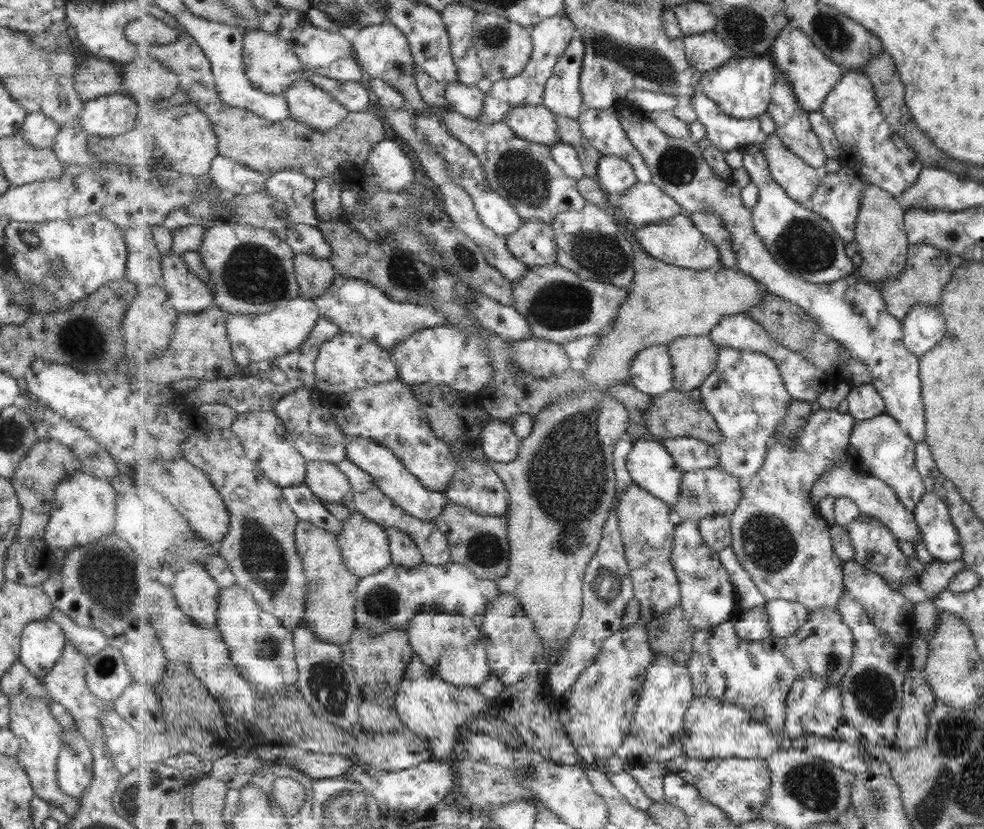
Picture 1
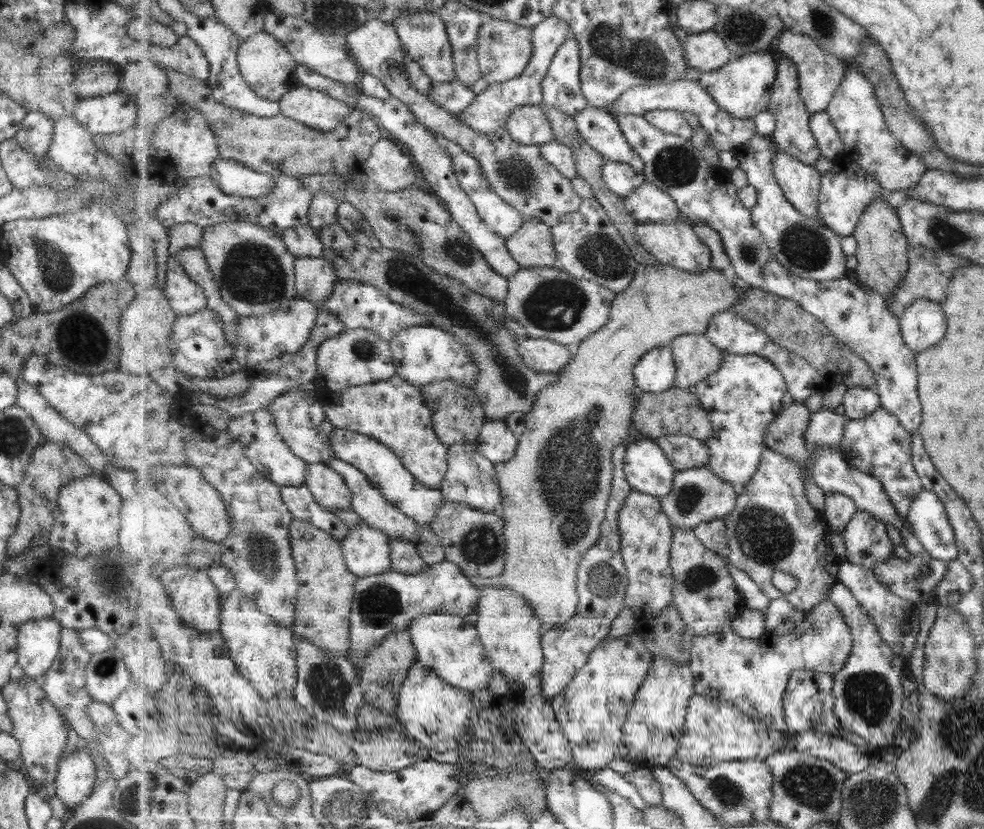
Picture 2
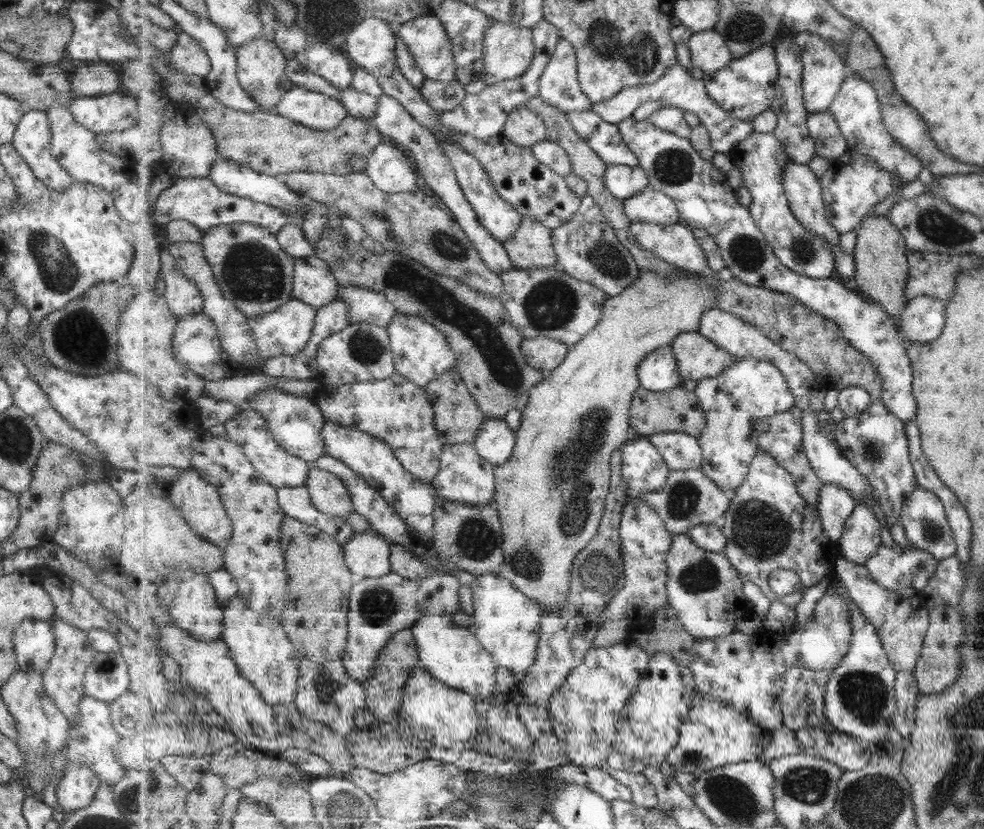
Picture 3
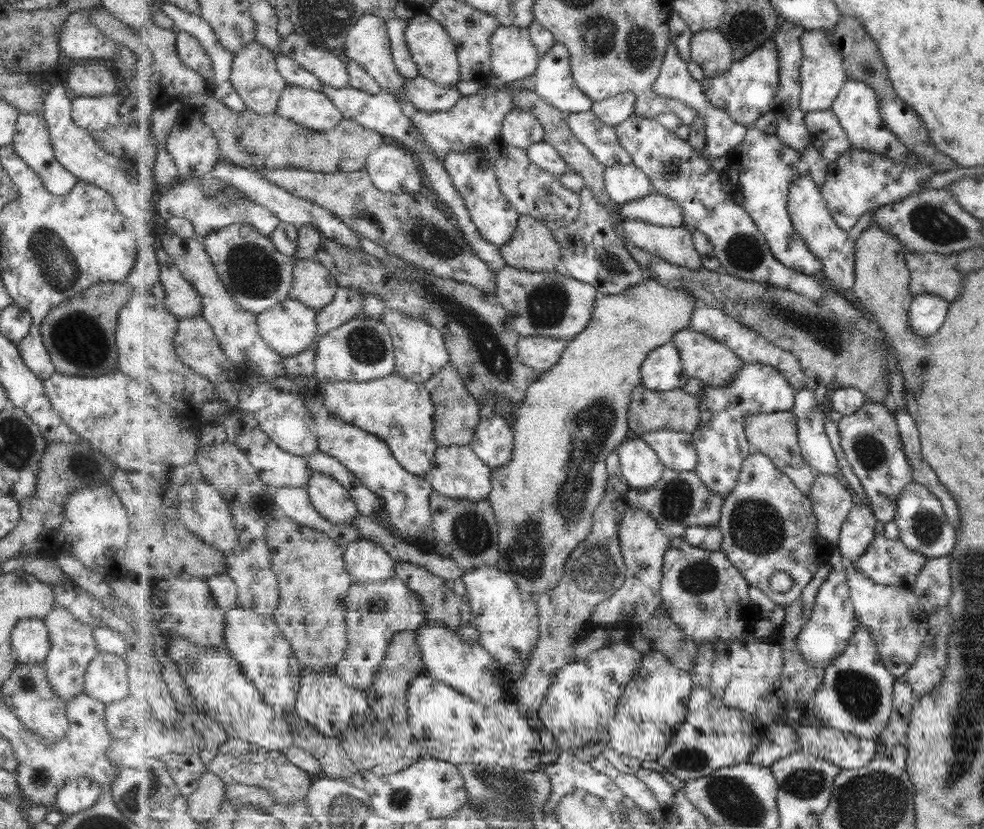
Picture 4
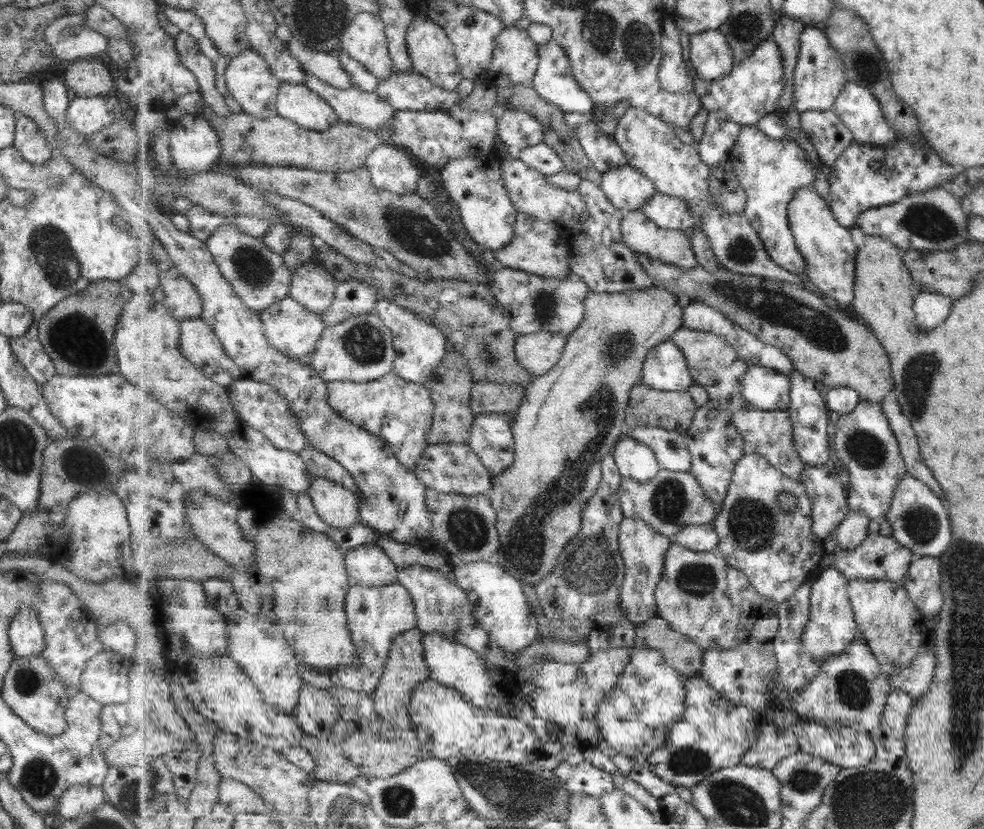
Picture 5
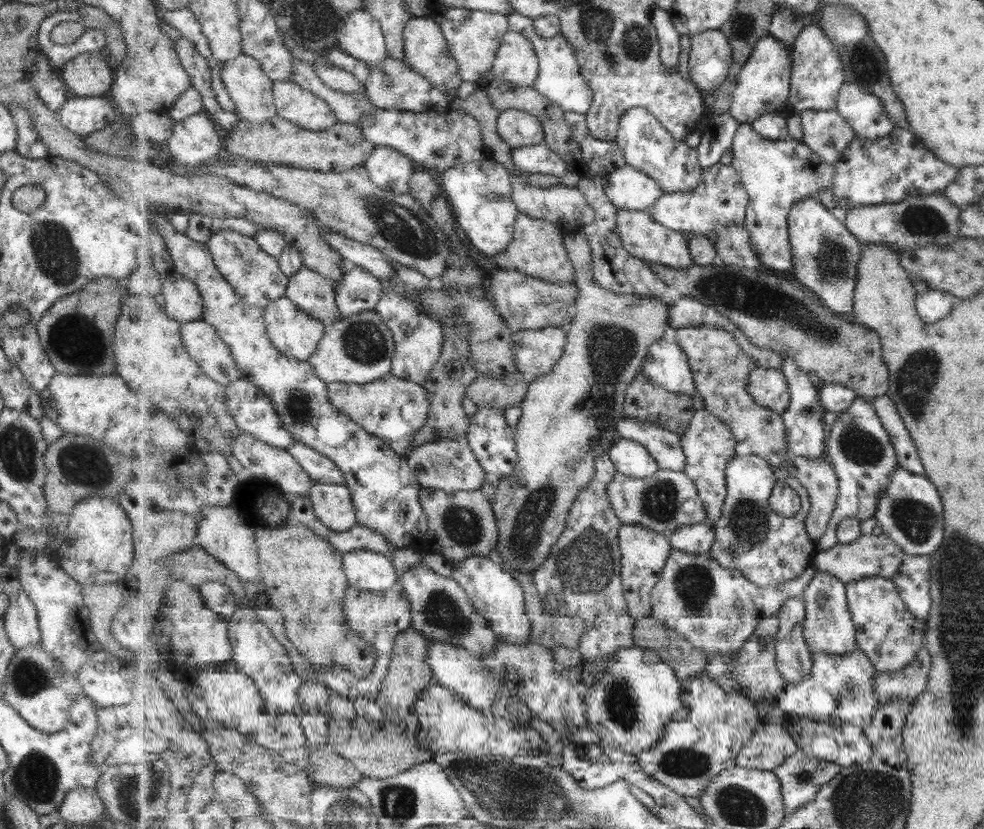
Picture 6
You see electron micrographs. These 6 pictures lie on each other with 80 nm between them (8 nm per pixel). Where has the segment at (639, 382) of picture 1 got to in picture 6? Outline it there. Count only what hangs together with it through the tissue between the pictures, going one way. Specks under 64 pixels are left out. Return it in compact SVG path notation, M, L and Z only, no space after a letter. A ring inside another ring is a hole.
M671 336L664 337L649 349L644 373L658 386L672 393L696 394L696 381L688 354Z

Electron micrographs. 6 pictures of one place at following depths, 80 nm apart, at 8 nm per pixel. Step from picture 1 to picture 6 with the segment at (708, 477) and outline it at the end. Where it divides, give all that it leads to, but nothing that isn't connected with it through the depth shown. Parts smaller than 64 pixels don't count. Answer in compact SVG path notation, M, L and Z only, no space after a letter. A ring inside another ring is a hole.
M660 469L646 479L617 471L608 484L608 495L613 510L623 524L645 526L665 536L671 535L680 526L707 523L708 520L708 512L697 485L683 471Z

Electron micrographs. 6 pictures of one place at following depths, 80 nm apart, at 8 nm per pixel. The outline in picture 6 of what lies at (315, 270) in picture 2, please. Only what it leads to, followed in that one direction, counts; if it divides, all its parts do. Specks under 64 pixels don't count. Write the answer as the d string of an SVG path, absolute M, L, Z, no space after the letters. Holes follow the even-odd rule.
M307 267L299 270L290 279L286 297L324 324L331 324L340 316L335 285L331 284L331 280Z

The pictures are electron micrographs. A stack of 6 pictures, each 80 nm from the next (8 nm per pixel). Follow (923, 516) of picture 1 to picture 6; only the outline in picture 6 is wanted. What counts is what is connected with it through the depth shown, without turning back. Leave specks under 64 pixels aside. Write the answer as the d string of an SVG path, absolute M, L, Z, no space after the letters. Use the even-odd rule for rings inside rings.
M897 467L893 472L888 491L881 497L874 519L882 526L882 532L893 539L907 554L930 555L943 540L941 500L933 484L925 475L911 472L905 467Z

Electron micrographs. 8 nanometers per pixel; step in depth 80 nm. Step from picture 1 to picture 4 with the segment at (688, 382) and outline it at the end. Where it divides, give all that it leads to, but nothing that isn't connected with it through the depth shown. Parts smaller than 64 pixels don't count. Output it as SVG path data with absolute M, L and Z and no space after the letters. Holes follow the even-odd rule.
M692 329L677 332L673 336L672 344L680 350L685 372L687 372L691 380L696 379L701 384L726 386L726 384L730 384L736 378L736 374L742 370L742 366L745 363L729 346L721 344L720 341L715 341L712 337Z

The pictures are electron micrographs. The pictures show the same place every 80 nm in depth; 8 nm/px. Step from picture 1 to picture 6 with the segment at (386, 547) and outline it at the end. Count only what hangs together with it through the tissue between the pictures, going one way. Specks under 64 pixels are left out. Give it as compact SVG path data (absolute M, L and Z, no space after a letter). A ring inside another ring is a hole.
M364 549L343 555L345 574L351 587L381 592L399 583L392 558Z

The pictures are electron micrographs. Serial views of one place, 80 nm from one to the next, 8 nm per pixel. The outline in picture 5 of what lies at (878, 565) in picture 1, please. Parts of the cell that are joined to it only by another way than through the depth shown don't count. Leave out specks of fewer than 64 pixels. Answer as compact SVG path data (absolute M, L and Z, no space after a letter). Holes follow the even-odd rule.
M851 510L841 521L835 535L838 538L840 548L855 551L870 536L869 523L872 517L862 510Z

